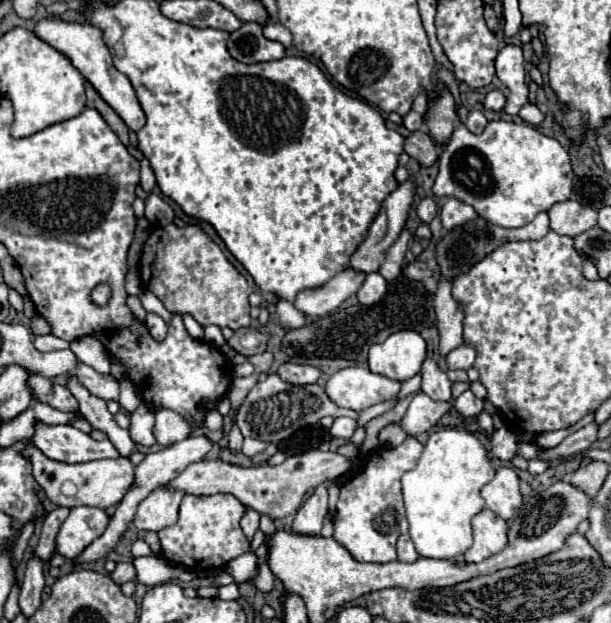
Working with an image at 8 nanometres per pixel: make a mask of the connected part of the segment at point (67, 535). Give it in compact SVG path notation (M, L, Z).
M76 506L70 510L70 516L62 524L56 550L64 558L76 558L84 548L88 548L98 536L104 534L108 526L108 514L102 508L92 506Z

